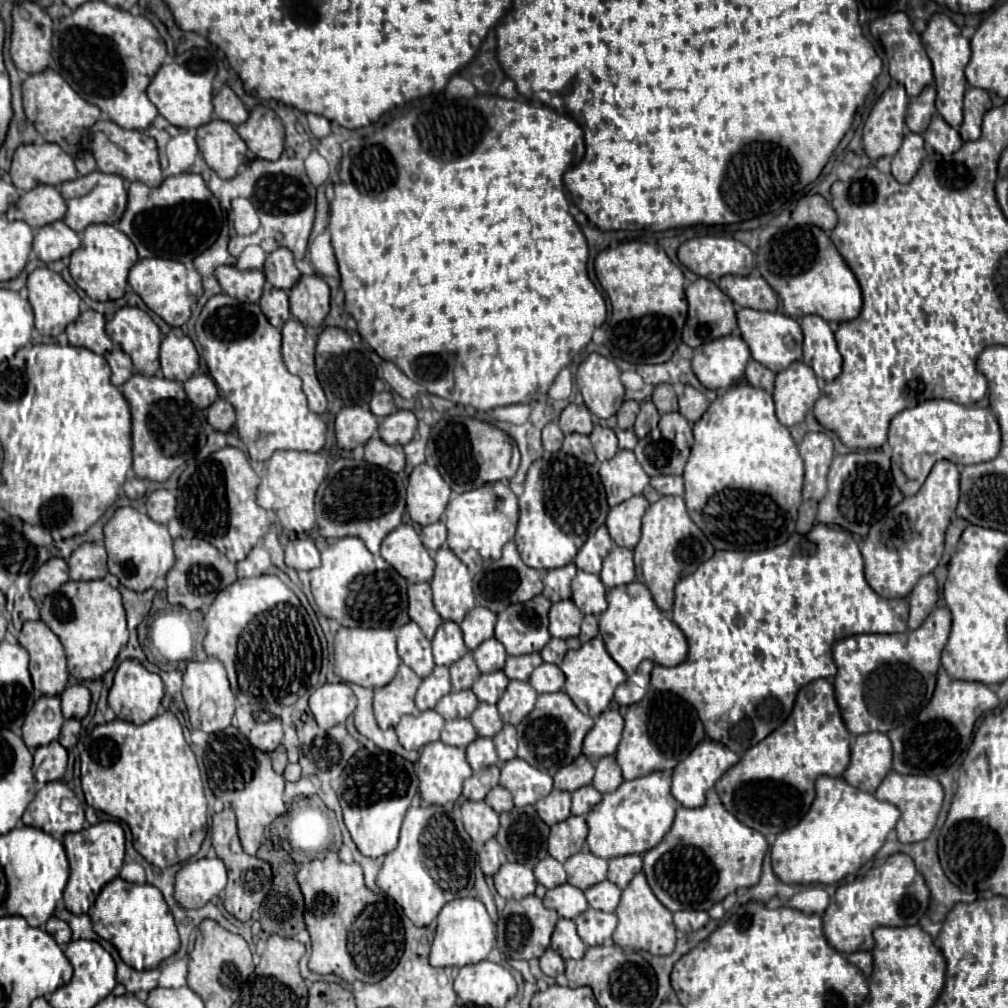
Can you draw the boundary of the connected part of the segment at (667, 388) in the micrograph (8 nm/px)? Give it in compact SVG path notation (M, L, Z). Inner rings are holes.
M656 385L654 393L652 393L652 403L656 405L660 415L678 411L678 401L676 401L672 385Z

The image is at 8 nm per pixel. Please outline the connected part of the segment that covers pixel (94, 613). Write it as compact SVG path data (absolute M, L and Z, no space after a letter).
M102 579L68 581L44 599L40 607L40 617L64 645L68 657L68 671L78 681L96 679L110 671L122 649L122 643L128 641L126 615L120 591L110 587Z

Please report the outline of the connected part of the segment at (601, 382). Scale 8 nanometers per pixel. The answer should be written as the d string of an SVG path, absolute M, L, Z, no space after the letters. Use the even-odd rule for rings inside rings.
M588 355L576 373L576 385L584 397L586 407L602 419L614 415L624 401L624 385L620 383L620 369L606 357Z

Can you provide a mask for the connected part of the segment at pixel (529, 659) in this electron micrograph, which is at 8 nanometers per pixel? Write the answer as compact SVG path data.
M528 653L528 655L518 655L518 657L508 657L504 665L504 673L508 679L522 679L528 681L530 673L542 665L540 653Z

